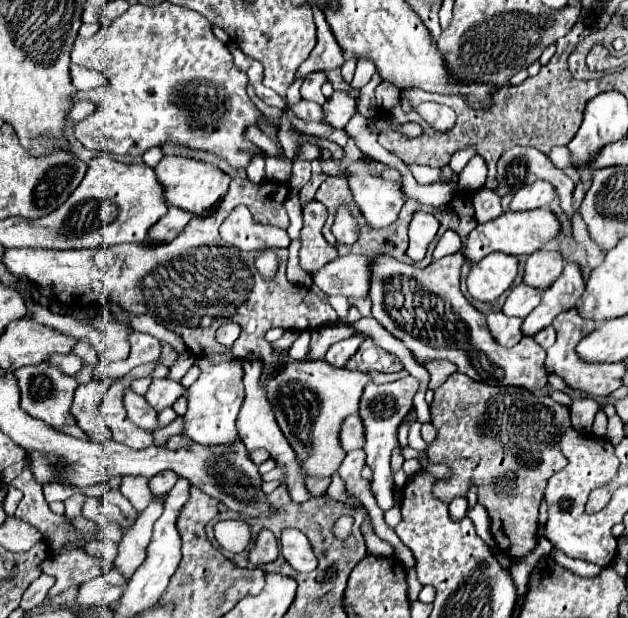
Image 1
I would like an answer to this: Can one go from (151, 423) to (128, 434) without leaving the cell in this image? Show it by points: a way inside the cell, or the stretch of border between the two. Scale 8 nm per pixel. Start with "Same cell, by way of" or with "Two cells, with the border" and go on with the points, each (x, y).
Two cells, with the border (131, 388), (126, 391), (123, 398), (128, 419), (138, 427), (151, 431), (153, 434)

